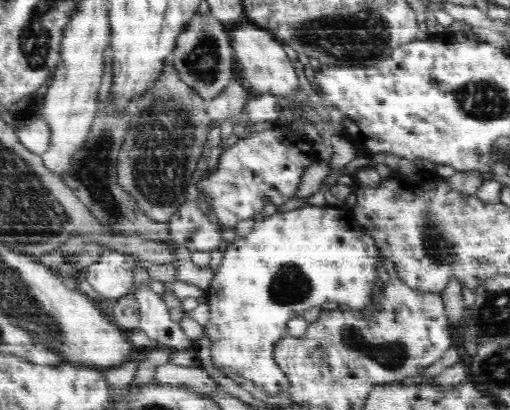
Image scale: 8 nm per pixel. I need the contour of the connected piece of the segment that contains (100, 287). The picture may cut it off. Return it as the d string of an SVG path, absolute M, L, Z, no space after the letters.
M104 250L99 261L86 268L83 280L103 299L124 297L133 291L134 258L132 254Z

